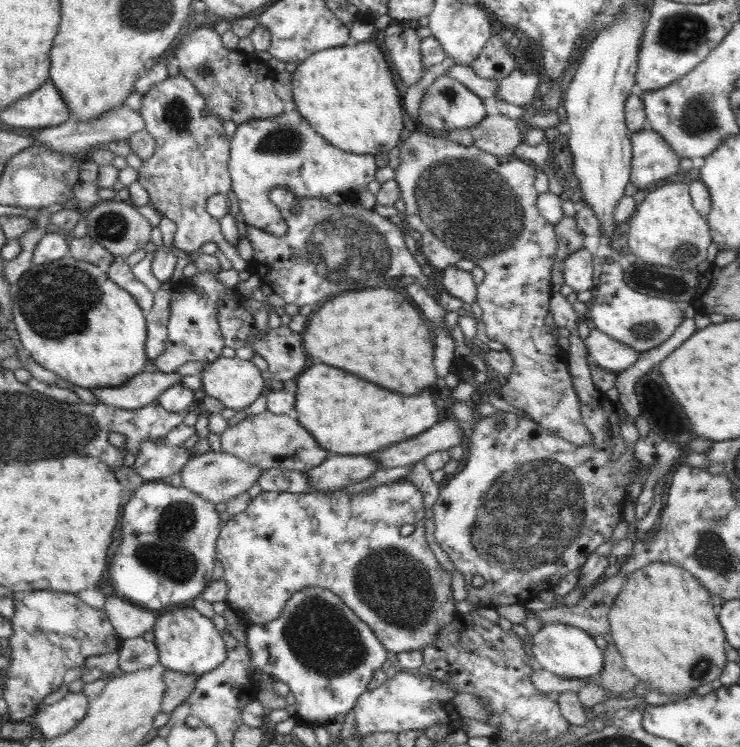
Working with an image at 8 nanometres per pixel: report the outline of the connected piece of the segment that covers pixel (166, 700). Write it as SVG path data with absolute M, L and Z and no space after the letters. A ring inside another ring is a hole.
M166 669L162 673L162 682L166 684L164 698L162 699L162 711L169 714L178 705L182 704L194 690L198 676L194 674L184 674L184 672L174 672Z

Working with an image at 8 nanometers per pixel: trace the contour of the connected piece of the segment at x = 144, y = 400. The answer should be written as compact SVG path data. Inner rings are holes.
M140 372L120 386L88 389L100 403L134 410L156 402L166 388L180 383L181 378L177 372Z

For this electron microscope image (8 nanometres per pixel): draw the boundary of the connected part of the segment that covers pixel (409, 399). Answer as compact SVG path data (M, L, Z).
M326 364L306 367L297 378L295 420L329 453L352 456L378 452L390 444L421 435L438 422L438 410L427 389L412 396L392 394Z

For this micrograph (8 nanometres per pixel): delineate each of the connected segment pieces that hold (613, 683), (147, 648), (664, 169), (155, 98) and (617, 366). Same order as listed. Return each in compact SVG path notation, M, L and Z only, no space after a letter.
M614 643L606 645L603 650L603 659L603 668L596 676L596 681L604 689L615 693L617 696L632 694L640 680L624 666L624 660Z
M143 637L121 639L119 668L124 673L150 668L159 662L159 652L152 641Z
M646 127L631 133L632 160L630 182L638 188L648 188L658 180L678 174L680 159L658 132Z
M182 74L168 77L160 84L154 84L143 96L140 115L144 119L146 132L149 132L156 139L156 148L154 148L154 154L142 162L142 168L138 170L137 181L149 194L148 204L158 210L162 217L166 216L176 223L177 230L173 238L174 247L188 253L199 251L206 242L216 242L219 255L226 265L238 270L238 272L250 269L251 262L240 257L236 251L238 245L233 245L226 240L221 232L218 219L206 211L206 204L210 196L226 195L231 190L231 178L227 164L231 137L226 136L223 121L208 110L198 89Z
M593 327L591 329L583 342L588 355L594 359L599 368L619 373L633 367L639 353L604 332Z

